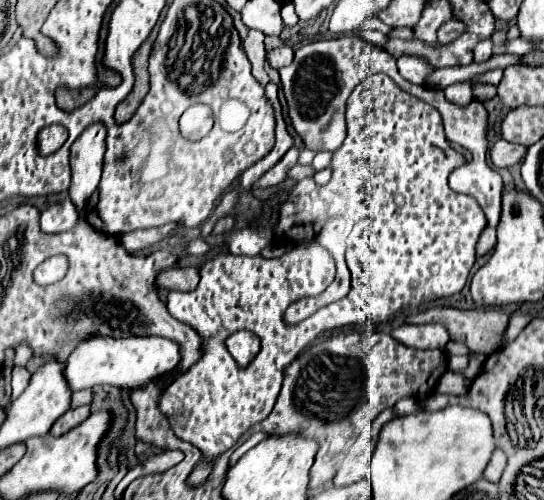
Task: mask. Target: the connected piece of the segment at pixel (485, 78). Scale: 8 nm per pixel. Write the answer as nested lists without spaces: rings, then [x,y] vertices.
[[[494,68],[494,70],[488,70],[488,72],[484,72],[484,74],[474,76],[474,78],[470,80],[470,84],[474,86],[474,84],[480,82],[480,84],[492,84],[492,86],[498,86],[500,78],[502,78],[502,68]]]

